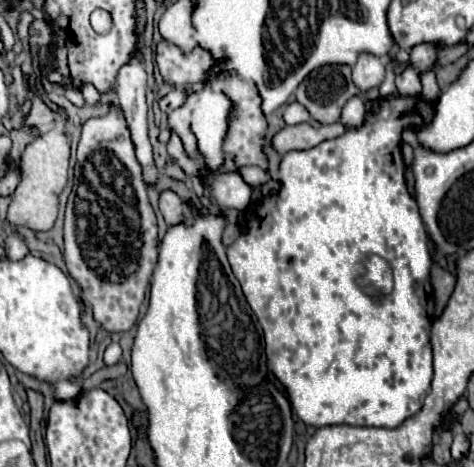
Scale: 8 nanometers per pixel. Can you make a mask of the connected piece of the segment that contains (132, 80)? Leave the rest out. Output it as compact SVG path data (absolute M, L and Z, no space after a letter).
M133 56L131 62L125 64L125 66L119 70L119 76L117 76L117 102L119 102L121 114L123 114L123 118L125 118L125 122L127 122L127 128L129 128L129 132L131 132L131 140L133 140L133 146L135 146L137 162L139 162L141 168L143 168L143 182L145 182L147 186L151 186L151 184L157 182L159 170L155 168L151 144L149 144L149 138L147 138L145 88L147 88L147 74L145 74L145 68L143 68L143 58L141 58L141 56Z

